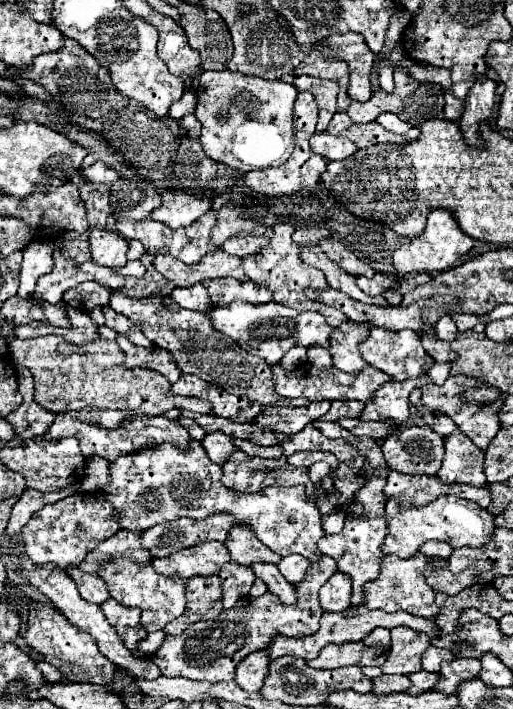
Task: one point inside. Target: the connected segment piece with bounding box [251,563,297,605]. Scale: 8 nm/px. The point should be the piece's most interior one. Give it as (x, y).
(270, 574)

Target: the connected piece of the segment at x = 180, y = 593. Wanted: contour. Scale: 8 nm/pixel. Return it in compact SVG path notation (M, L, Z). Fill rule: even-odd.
M117 557L105 563L105 569L101 571L101 579L107 583L111 597L117 599L123 607L141 609L141 629L145 631L159 631L185 611L185 585L181 583L181 579L167 579L155 573L149 563L135 565L129 559Z

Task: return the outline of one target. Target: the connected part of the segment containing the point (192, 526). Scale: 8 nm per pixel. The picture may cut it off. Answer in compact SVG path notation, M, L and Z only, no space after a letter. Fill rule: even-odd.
M215 513L203 521L175 519L171 523L155 525L141 535L141 545L151 553L153 559L169 557L181 549L193 547L203 541L225 541L227 531L233 527L231 515Z

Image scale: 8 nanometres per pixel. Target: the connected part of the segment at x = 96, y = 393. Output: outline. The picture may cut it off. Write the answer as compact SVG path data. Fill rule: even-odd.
M45 335L31 341L15 339L9 345L15 363L25 365L35 381L35 401L51 411L71 415L77 421L115 431L127 419L137 415L157 417L169 409L187 409L209 413L211 405L201 399L187 399L171 393L169 381L151 369L125 369L123 353L115 341L95 339L83 347L67 343L59 335Z

